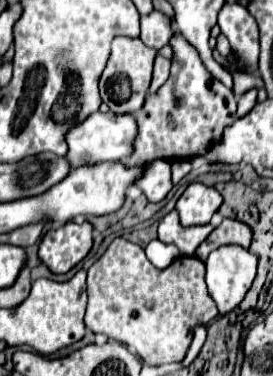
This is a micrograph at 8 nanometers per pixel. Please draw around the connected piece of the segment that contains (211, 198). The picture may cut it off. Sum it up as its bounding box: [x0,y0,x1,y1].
[176,184,222,226]

